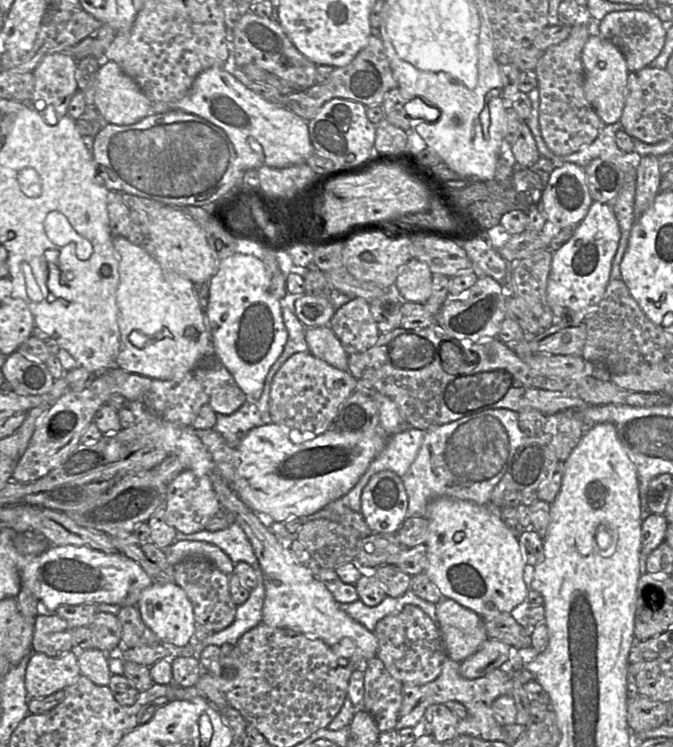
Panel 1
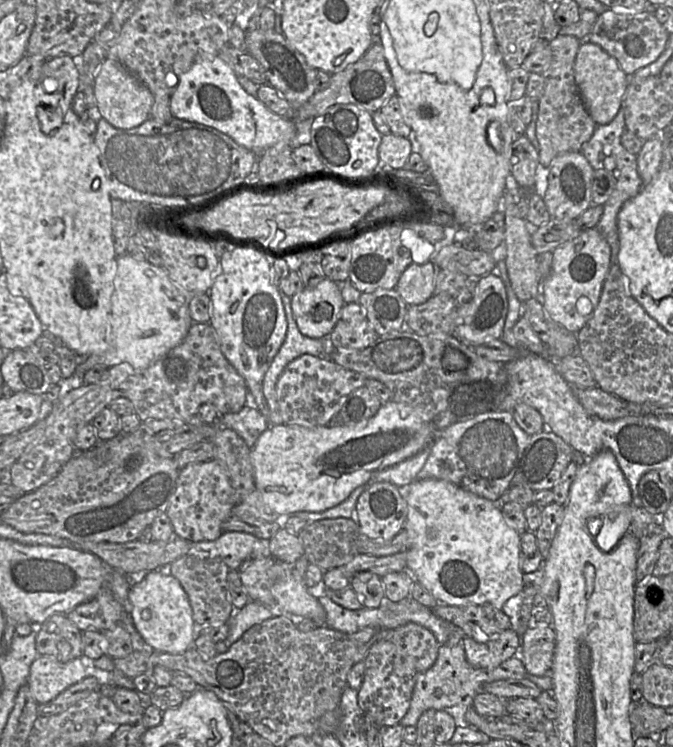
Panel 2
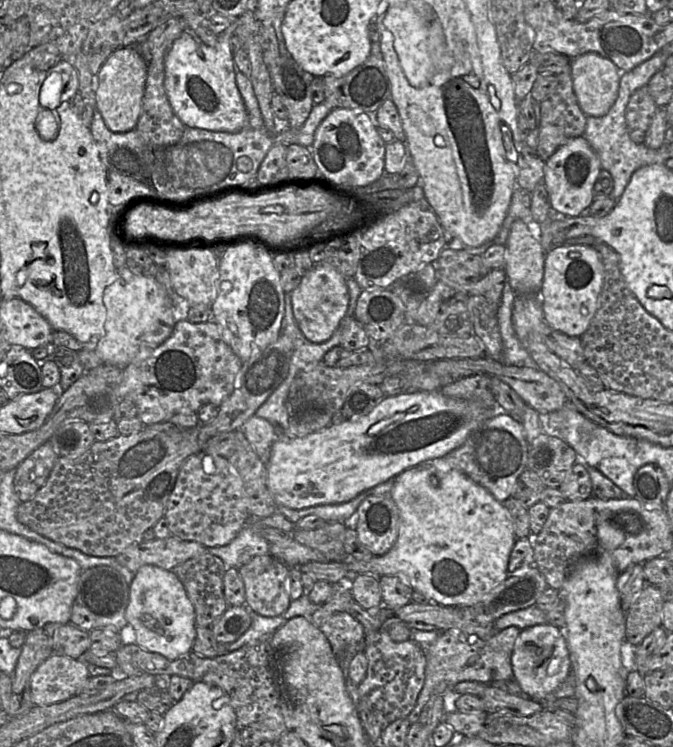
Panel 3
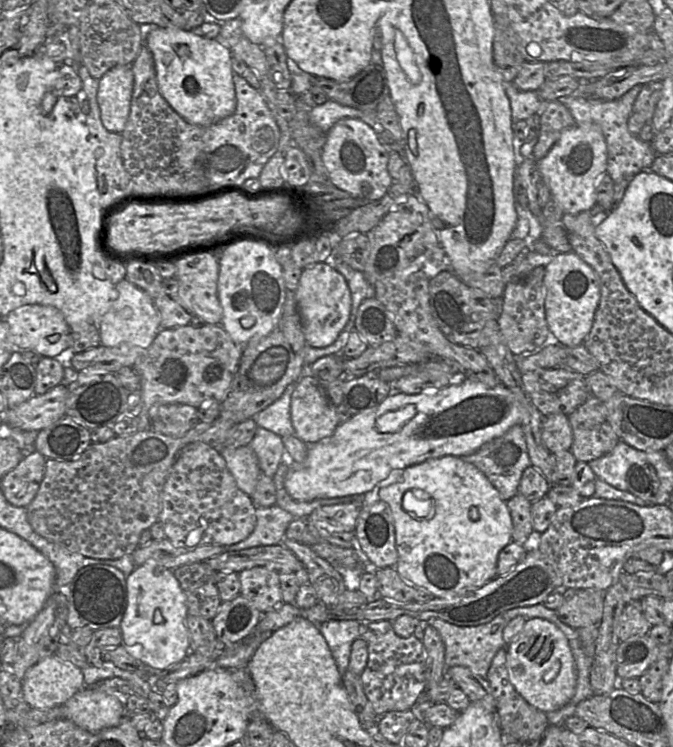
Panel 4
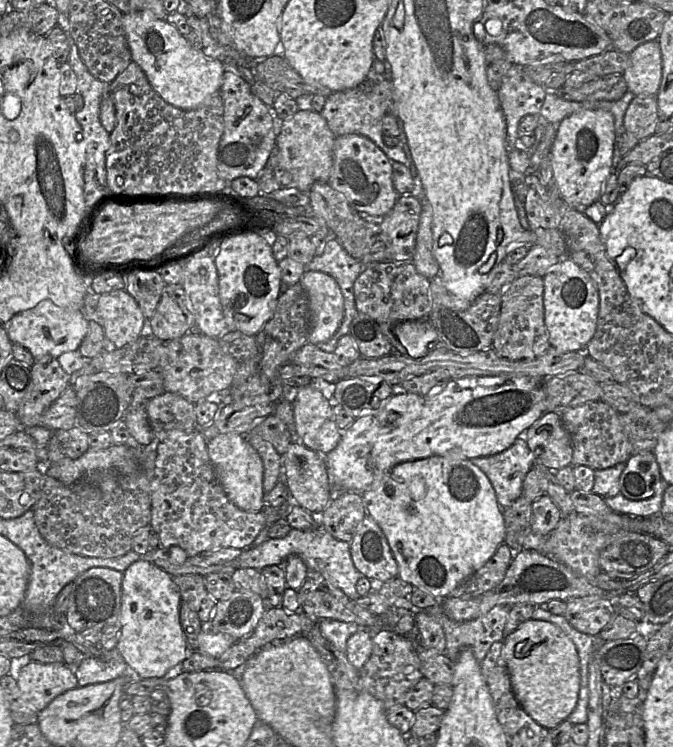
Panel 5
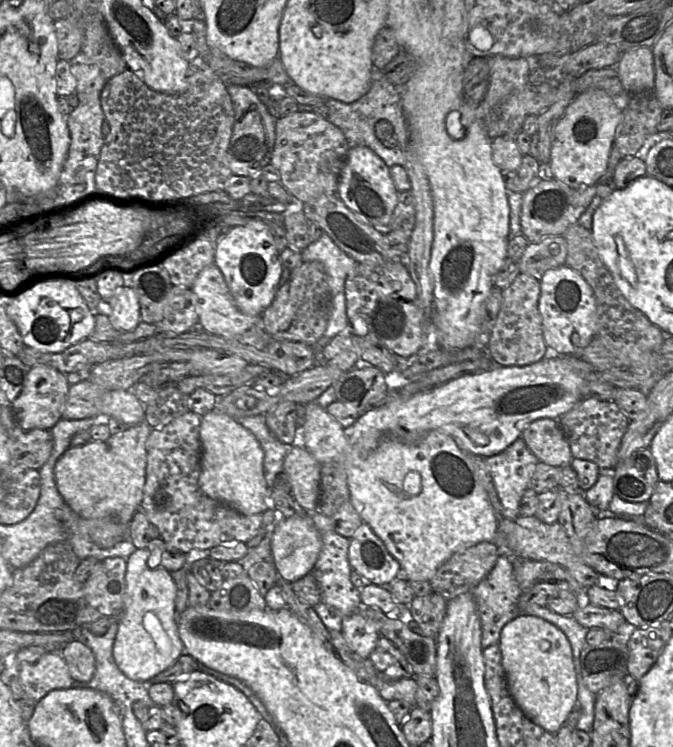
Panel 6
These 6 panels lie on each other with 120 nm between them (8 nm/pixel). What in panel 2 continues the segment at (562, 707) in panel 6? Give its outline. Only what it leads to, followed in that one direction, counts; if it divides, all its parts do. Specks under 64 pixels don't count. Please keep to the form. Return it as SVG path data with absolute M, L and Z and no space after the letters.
M545 622L534 623L528 628L520 644L520 657L528 674L550 675L555 648L556 634Z

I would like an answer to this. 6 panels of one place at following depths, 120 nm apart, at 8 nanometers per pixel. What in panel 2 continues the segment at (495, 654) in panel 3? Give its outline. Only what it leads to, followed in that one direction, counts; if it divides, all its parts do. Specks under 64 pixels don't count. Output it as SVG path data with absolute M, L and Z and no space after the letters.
M462 642L456 645L442 644L435 663L427 671L417 674L409 709L400 724L403 727L416 726L420 716L429 709L443 710L445 707L452 706L472 707L475 696L483 692L486 683L521 679L526 675L520 654L516 653L492 669L475 668L468 663Z

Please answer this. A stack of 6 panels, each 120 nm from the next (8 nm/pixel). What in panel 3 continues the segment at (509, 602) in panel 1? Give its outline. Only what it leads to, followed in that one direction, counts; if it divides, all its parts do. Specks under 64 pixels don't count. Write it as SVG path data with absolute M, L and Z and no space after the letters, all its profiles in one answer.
M420 464L406 469L394 479L390 495L399 512L397 540L386 554L368 560L345 553L340 563L354 572L354 576L363 573L377 577L398 574L413 590L443 606L472 606L507 578L510 553L517 539L514 525L503 504L486 488L459 470L442 471L434 465Z

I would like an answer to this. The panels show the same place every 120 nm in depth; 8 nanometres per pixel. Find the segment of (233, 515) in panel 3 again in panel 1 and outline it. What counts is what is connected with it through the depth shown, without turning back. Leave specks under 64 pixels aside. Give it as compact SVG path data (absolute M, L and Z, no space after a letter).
M183 470L167 486L164 503L165 520L178 532L193 534L205 530L208 521L220 508L221 504L207 476L197 476L191 470Z

